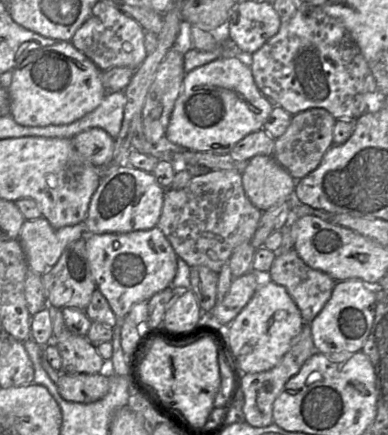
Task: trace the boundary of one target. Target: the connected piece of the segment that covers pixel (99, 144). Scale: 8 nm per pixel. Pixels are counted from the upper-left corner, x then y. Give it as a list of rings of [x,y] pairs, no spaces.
[[[101,128],[74,136],[72,143],[81,157],[96,168],[107,167],[113,159],[115,140]]]

